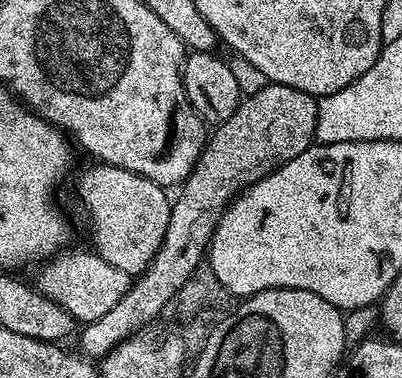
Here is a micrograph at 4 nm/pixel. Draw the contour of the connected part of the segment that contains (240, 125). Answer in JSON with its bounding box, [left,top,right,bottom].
[77,82,318,361]

